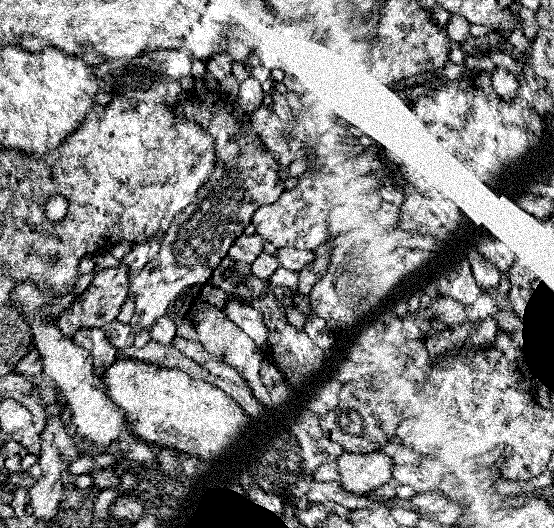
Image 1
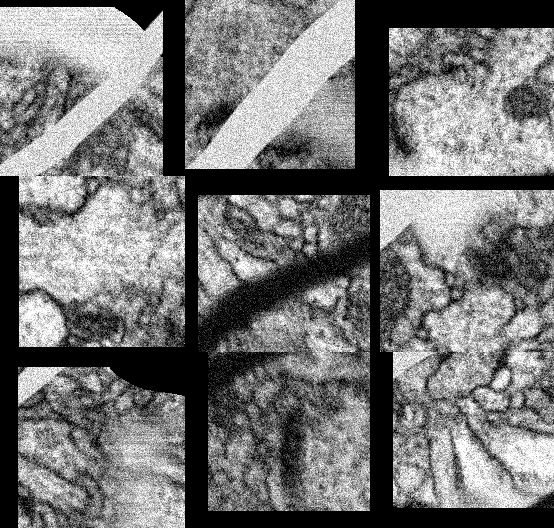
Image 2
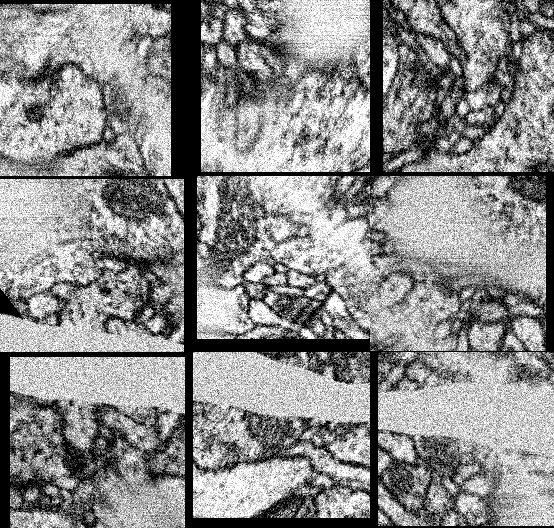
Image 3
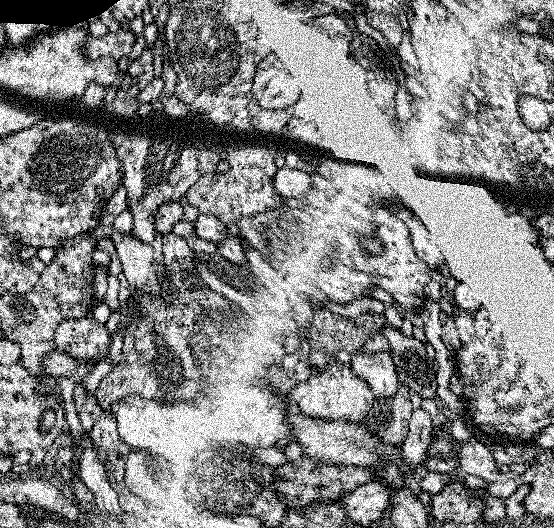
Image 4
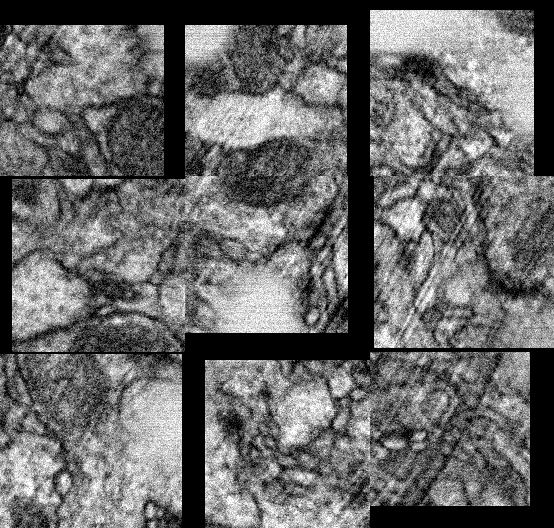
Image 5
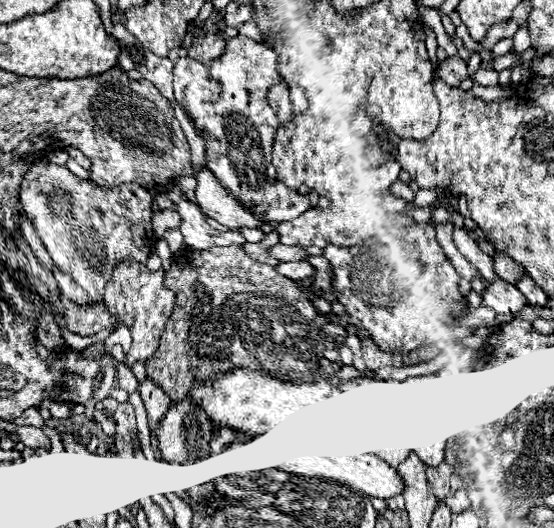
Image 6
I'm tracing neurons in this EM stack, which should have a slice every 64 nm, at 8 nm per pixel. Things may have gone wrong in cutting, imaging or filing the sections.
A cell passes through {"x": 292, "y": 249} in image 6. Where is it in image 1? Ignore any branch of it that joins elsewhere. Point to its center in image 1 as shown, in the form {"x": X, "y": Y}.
{"x": 289, "y": 258}

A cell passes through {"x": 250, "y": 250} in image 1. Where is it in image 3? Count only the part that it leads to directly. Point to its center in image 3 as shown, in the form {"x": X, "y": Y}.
{"x": 261, "y": 271}

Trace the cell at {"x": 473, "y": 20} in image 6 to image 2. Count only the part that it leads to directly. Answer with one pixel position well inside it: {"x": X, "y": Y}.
{"x": 46, "y": 441}

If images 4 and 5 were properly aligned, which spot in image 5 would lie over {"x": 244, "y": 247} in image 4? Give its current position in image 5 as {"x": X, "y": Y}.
{"x": 88, "y": 141}

